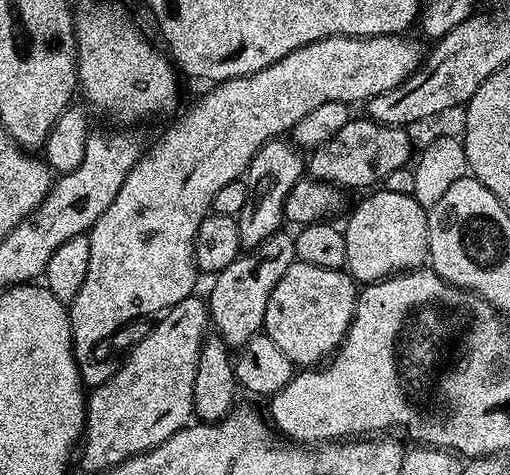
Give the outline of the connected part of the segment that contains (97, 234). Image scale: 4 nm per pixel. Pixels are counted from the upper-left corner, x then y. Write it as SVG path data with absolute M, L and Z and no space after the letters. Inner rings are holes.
M341 34L304 44L304 48L288 52L284 60L276 60L276 64L268 64L268 68L260 68L260 72L211 85L207 89L210 91L162 140L143 153L132 172L128 172L124 184L120 184L116 200L108 204L108 208L88 231L88 276L84 276L80 292L68 303L74 358L79 367L84 368L85 377L93 380L107 377L108 369L104 363L90 362L94 358L94 349L105 338L112 337L121 326L137 318L146 318L149 314L161 315L195 293L194 285L200 279L196 265L196 239L200 224L211 213L216 192L220 192L224 184L232 184L245 175L252 156L260 152L264 143L281 139L285 130L286 133L293 131L296 123L304 120L304 116L308 116L315 108L320 108L320 104L366 104L371 98L392 92L392 88L396 88L420 65L423 57L424 50L410 36L393 34L349 38Z

